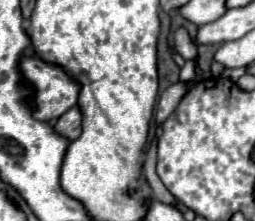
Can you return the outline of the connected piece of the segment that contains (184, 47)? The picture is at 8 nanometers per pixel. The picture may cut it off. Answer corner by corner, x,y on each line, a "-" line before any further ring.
178,28
178,30
176,30
174,40
176,40
176,52
178,52
184,60
194,60
194,62
198,62
196,46
194,46
194,42
190,40
190,36
188,36
188,32
186,32
184,28

